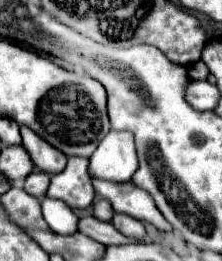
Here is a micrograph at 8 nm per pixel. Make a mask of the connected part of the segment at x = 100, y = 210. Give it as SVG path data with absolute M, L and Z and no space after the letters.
M106 200L96 202L96 204L94 204L94 216L96 216L98 220L112 220L114 210L112 210L110 202L106 202Z

